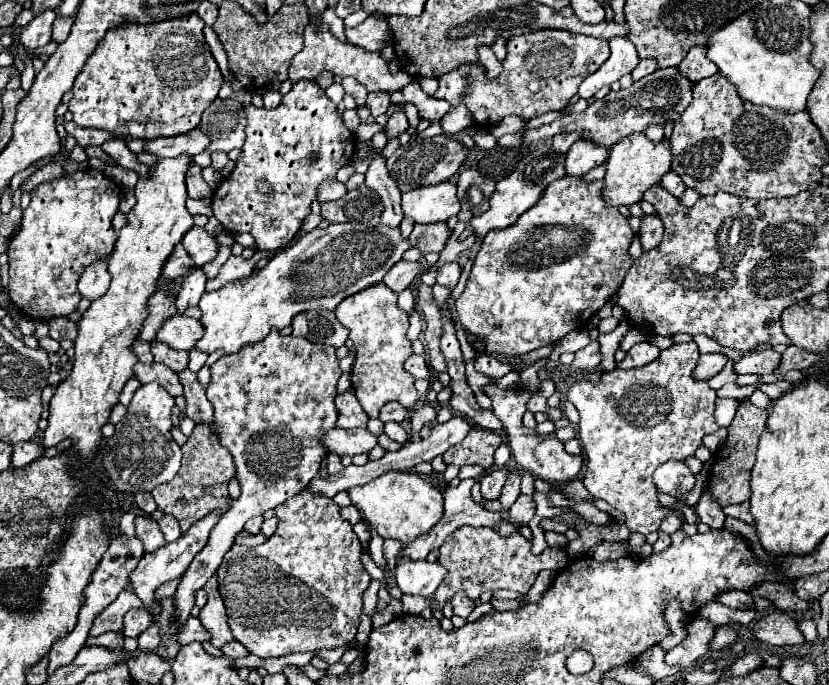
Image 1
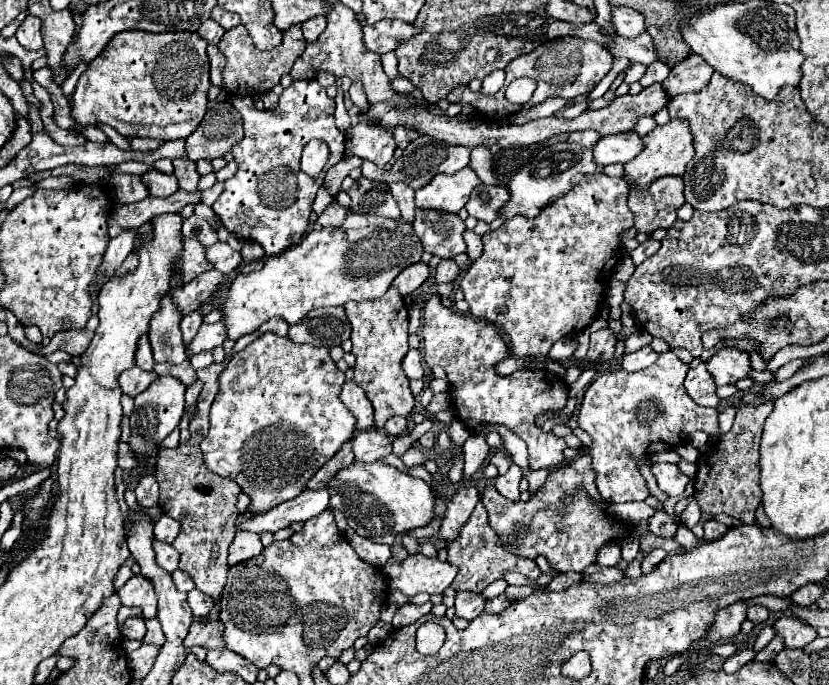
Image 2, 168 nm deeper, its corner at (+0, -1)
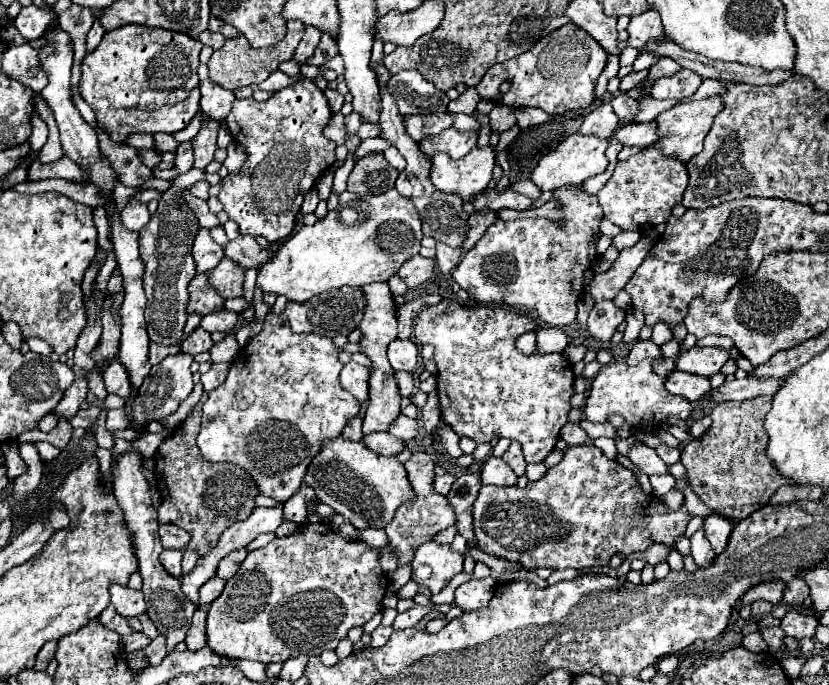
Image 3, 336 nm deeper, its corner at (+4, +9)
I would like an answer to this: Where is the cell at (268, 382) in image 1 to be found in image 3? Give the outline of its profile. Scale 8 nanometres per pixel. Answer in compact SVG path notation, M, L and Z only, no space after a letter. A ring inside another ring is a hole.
M268 313L266 319L264 319L262 331L260 331L256 337L252 337L252 339L246 343L246 347L242 347L242 349L238 351L238 355L236 355L234 361L232 361L232 367L230 367L230 371L228 371L226 381L224 381L222 385L218 385L216 389L212 389L208 401L202 405L204 415L202 415L202 429L200 429L200 433L198 433L198 449L200 449L202 457L204 457L206 461L210 461L210 463L234 463L234 465L240 465L240 467L256 481L256 487L260 489L260 495L272 497L272 499L276 499L276 501L280 501L280 503L288 501L288 499L298 491L298 487L302 485L304 473L306 473L308 465L312 463L312 457L316 457L316 453L320 451L320 445L322 445L324 441L336 439L336 437L342 433L342 429L348 425L348 421L350 421L352 417L356 417L358 411L360 411L360 405L358 405L358 401L354 399L354 395L348 393L348 391L344 391L344 389L340 387L340 381L338 381L340 369L342 369L342 363L338 361L338 349L336 349L336 345L332 343L330 337L322 337L322 335L314 335L314 333L296 335L296 333L290 331L288 319L286 319L284 315Z

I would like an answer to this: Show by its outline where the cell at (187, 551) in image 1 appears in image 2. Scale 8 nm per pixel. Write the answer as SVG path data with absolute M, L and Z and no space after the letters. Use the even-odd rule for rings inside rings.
M136 575L126 581L126 585L120 587L116 593L122 605L140 607L144 617L156 615L156 597L152 597L152 583L148 583L148 579L144 579L142 575Z

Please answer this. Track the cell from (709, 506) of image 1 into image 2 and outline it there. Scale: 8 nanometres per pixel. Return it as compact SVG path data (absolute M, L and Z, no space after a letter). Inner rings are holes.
M712 519L706 521L702 527L704 527L704 537L702 539L706 539L706 541L716 541L716 539L720 539L728 531L726 525L722 525L718 521L712 521Z

